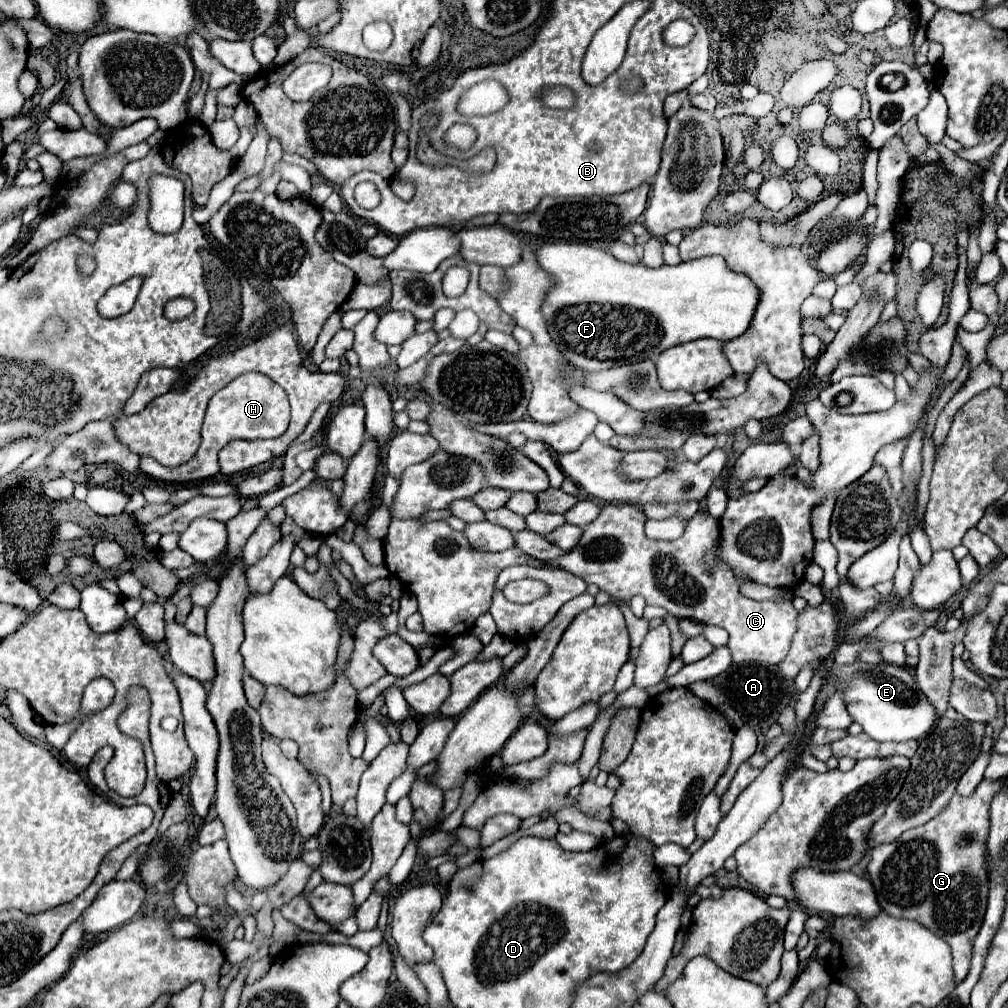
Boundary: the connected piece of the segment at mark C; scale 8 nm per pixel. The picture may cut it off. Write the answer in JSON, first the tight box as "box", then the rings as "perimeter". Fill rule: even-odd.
{"box":[560,503,798,665],"perimeter":[[[608,503],[608,505],[604,505],[604,507],[600,509],[600,515],[598,515],[592,523],[588,523],[588,527],[584,527],[584,533],[582,533],[582,537],[580,537],[580,543],[578,543],[574,549],[570,549],[566,555],[562,555],[562,557],[560,557],[560,567],[562,567],[562,569],[566,569],[566,571],[570,571],[570,573],[574,573],[574,575],[576,575],[576,577],[580,577],[580,579],[584,579],[586,583],[594,583],[594,585],[598,585],[602,591],[610,593],[610,597],[612,597],[612,599],[618,599],[618,601],[630,601],[634,595],[642,595],[642,597],[646,599],[646,603],[648,603],[648,605],[664,607],[664,609],[666,609],[666,611],[670,611],[670,615],[674,615],[674,617],[698,619],[700,623],[706,623],[706,625],[720,625],[720,627],[724,627],[724,629],[730,633],[728,647],[730,647],[730,651],[732,651],[732,659],[734,663],[749,661],[756,661],[766,665],[777,665],[780,663],[780,661],[786,657],[788,649],[790,649],[792,635],[796,633],[796,615],[798,615],[798,611],[794,609],[792,601],[790,601],[790,599],[786,599],[786,597],[782,597],[782,599],[774,599],[774,601],[754,601],[754,599],[744,597],[744,595],[738,591],[738,585],[736,585],[736,579],[734,579],[732,569],[730,569],[724,561],[720,561],[718,565],[708,565],[708,563],[706,563],[706,553],[708,553],[708,551],[714,551],[714,547],[718,549],[718,537],[720,537],[718,521],[716,521],[714,517],[710,517],[706,511],[698,511],[698,513],[696,513],[696,521],[690,521],[690,523],[688,523],[688,527],[686,527],[686,531],[684,531],[684,535],[682,535],[682,537],[678,537],[678,539],[674,539],[674,541],[656,541],[656,539],[646,537],[646,533],[644,533],[644,521],[646,521],[646,515],[644,515],[644,511],[642,511],[638,505],[632,505],[632,503]],[[676,599],[680,599],[680,601],[682,601],[682,599],[686,599],[686,609],[682,607],[682,603],[680,603],[680,607],[676,607],[676,605],[678,605],[678,603],[676,603]]]}

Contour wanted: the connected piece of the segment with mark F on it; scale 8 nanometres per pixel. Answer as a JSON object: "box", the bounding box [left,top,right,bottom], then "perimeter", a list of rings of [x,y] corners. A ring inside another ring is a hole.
{"box":[534,243,758,373],"perimeter":[[[582,243],[534,245],[534,255],[554,279],[542,301],[548,333],[560,353],[588,373],[656,359],[668,347],[702,337],[736,339],[750,325],[758,301],[756,285],[728,269],[722,257],[648,269],[642,263],[622,263],[608,251]]]}

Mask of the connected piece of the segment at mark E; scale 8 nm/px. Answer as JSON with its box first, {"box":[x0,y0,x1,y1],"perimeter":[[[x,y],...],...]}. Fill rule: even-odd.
{"box":[828,663,936,741],"perimeter":[[[868,663],[854,665],[828,665],[828,675],[834,675],[842,685],[844,701],[854,721],[858,721],[866,735],[874,741],[910,741],[924,739],[936,725],[936,709],[928,703],[928,697],[916,685],[908,667],[896,667],[882,663],[880,667]]]}

